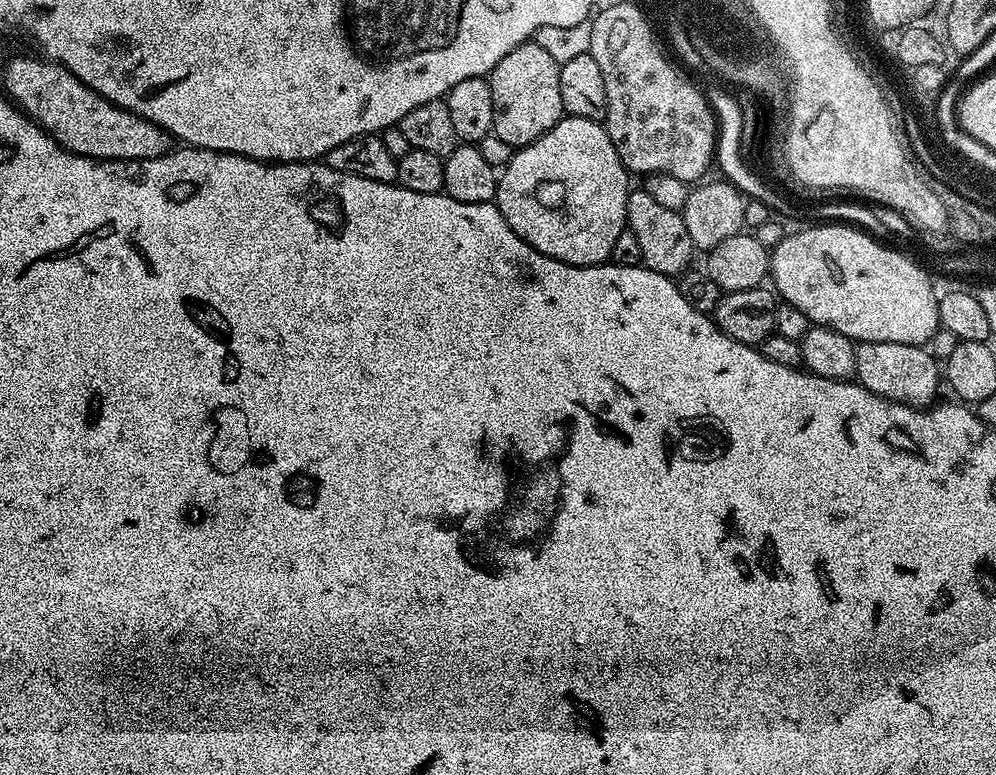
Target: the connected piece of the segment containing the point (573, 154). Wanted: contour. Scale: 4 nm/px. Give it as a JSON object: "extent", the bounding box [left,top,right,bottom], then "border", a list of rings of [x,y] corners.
{"extent":[494,115,630,268],"border":[[[565,115],[535,142],[513,151],[510,162],[496,181],[494,203],[502,218],[506,218],[510,230],[514,230],[514,234],[518,234],[518,238],[525,240],[531,248],[555,260],[589,268],[611,261],[614,242],[627,225],[628,179],[630,173],[618,158],[618,150],[614,150],[614,142],[610,142],[603,123]]]}

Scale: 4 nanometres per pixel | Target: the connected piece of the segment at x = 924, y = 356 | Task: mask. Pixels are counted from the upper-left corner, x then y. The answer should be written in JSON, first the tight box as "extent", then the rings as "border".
{"extent":[855,342,942,408],"border":[[[866,342],[856,344],[856,374],[855,379],[866,390],[874,395],[889,400],[892,404],[905,404],[911,408],[929,407],[937,399],[936,391],[942,388],[942,368],[936,365],[934,357],[928,353],[927,347],[919,344],[903,344],[902,342]]]}

